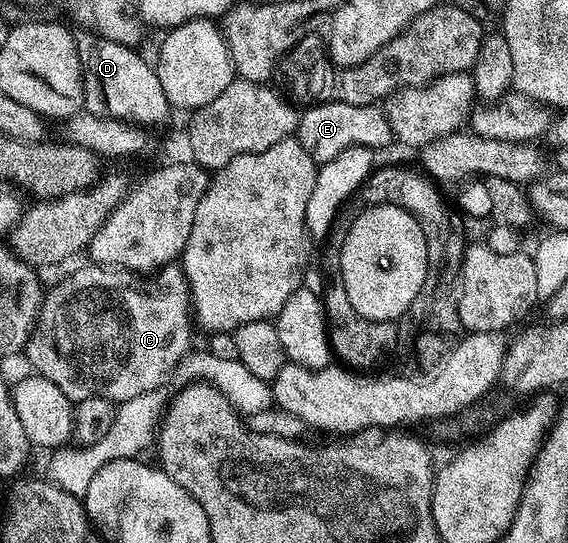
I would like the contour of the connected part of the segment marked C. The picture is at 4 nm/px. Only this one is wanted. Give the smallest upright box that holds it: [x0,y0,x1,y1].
[24,263,192,403]

